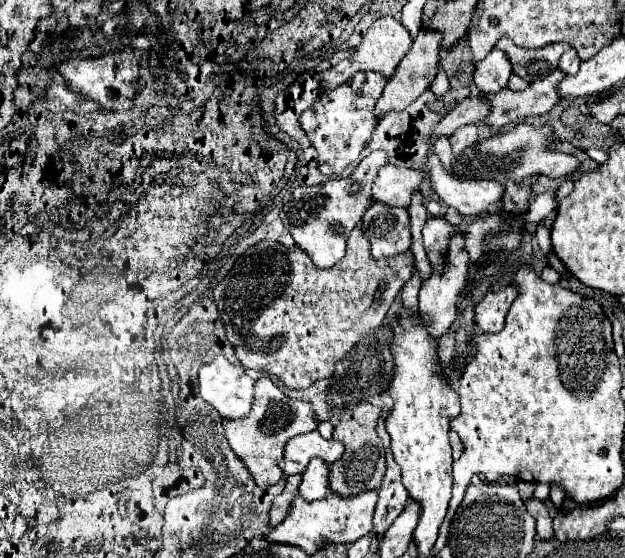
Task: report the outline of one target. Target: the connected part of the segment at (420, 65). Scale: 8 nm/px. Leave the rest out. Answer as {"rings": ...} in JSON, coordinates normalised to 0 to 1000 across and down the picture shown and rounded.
{"rings":[[[675,52],[669,59],[669,66],[662,70],[653,99],[637,113],[630,134],[621,142],[608,177],[602,181],[602,213],[614,210],[624,199],[643,199],[659,181],[666,181],[688,156],[688,149],[694,145],[698,127],[701,127],[701,106],[704,106],[704,59]]]}

